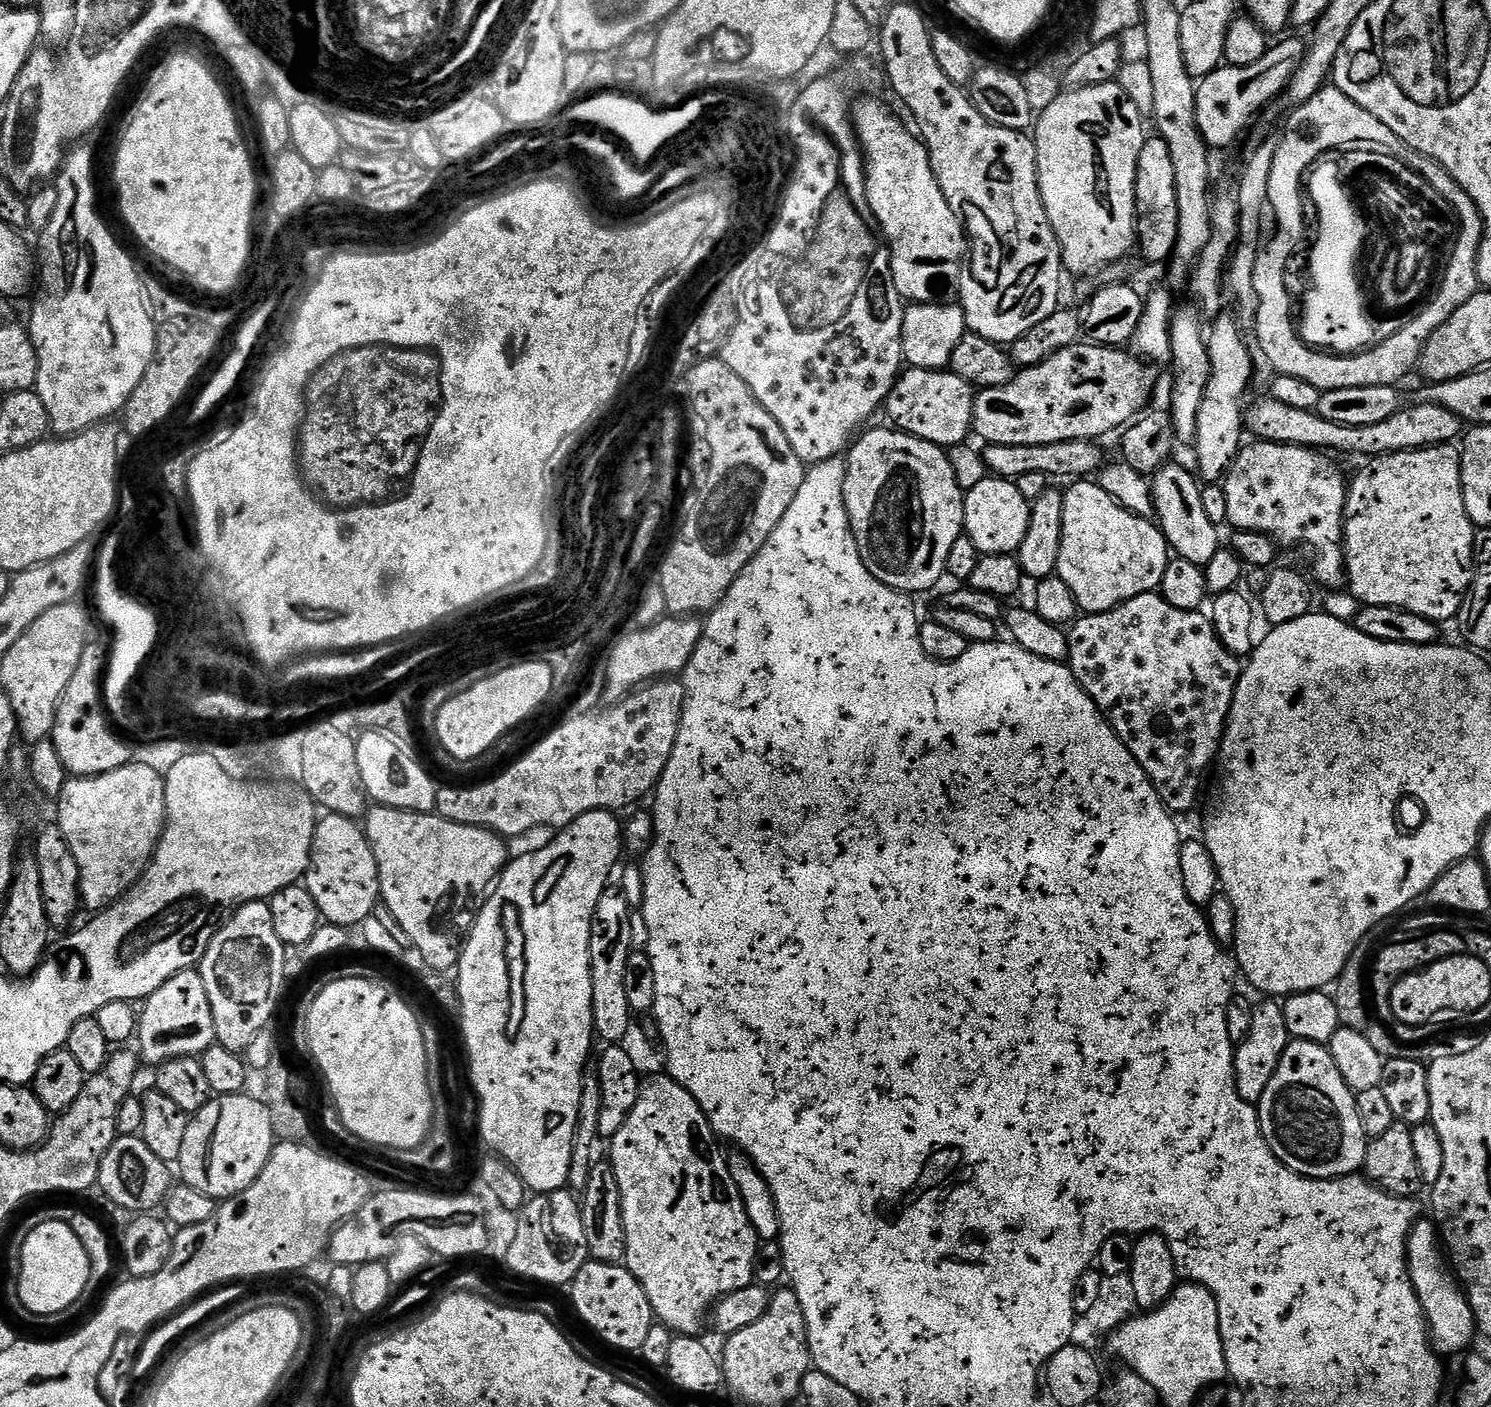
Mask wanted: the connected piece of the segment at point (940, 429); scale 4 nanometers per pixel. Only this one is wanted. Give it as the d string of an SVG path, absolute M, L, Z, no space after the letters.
M909 367L907 371L897 380L896 385L892 387L892 392L888 395L886 401L886 412L893 425L899 431L908 432L912 436L922 438L931 444L937 444L939 448L949 449L956 444L965 443L974 432L972 415L976 398L972 385L967 384L958 374L951 370L937 370L934 368L913 368Z

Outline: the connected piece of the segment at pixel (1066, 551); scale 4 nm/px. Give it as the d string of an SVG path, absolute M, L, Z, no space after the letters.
M1084 478L1079 482L1072 482L1069 488L1064 492L1064 517L1062 518L1062 546L1060 547L1060 557L1058 558L1058 566L1056 567L1056 575L1062 578L1062 582L1066 582L1066 586L1070 586L1070 590L1074 594L1077 605L1085 613L1093 612L1109 612L1112 608L1116 608L1120 604L1136 602L1139 596L1144 596L1147 592L1155 593L1162 582L1162 574L1166 574L1166 566L1170 559L1170 549L1168 547L1168 539L1164 537L1163 532L1151 519L1136 516L1130 510L1126 510L1114 498L1110 498L1110 494L1106 494L1106 490L1100 488L1099 483L1093 482L1091 479Z

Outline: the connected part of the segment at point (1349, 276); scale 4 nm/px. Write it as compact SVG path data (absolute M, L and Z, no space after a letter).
M1327 160L1317 163L1306 180L1311 207L1312 204L1316 207L1316 216L1320 219L1320 233L1308 260L1313 290L1304 302L1304 316L1302 322L1299 321L1298 331L1304 343L1317 350L1353 355L1370 346L1370 325L1364 311L1366 294L1360 290L1358 263L1354 256L1366 243L1364 235L1368 228L1364 225L1362 212L1356 208L1353 193L1343 184L1341 165L1336 160Z

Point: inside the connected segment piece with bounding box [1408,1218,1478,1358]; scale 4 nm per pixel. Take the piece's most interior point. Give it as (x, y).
(1452, 1325)

